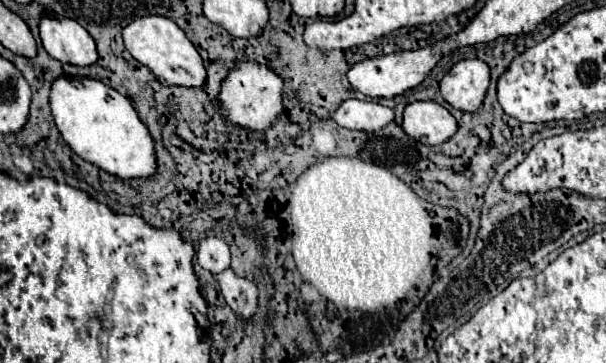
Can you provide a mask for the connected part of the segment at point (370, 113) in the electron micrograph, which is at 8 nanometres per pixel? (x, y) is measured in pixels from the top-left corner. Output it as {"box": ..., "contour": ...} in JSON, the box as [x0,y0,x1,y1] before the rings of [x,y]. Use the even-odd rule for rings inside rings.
{"box":[333,99,395,133],"contour":[[[349,99],[341,103],[333,115],[333,121],[337,125],[355,131],[367,131],[367,133],[375,133],[383,129],[393,119],[395,119],[393,109],[375,101],[359,101],[359,99]]]}

